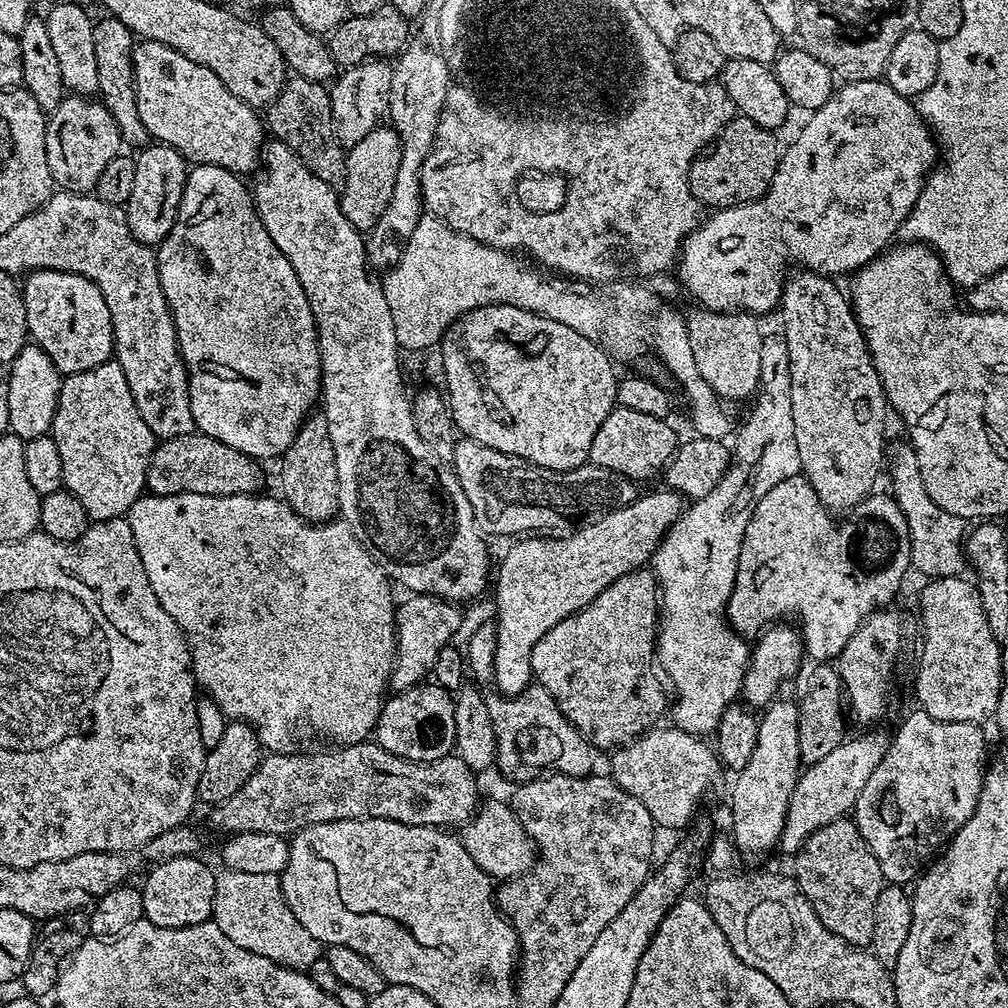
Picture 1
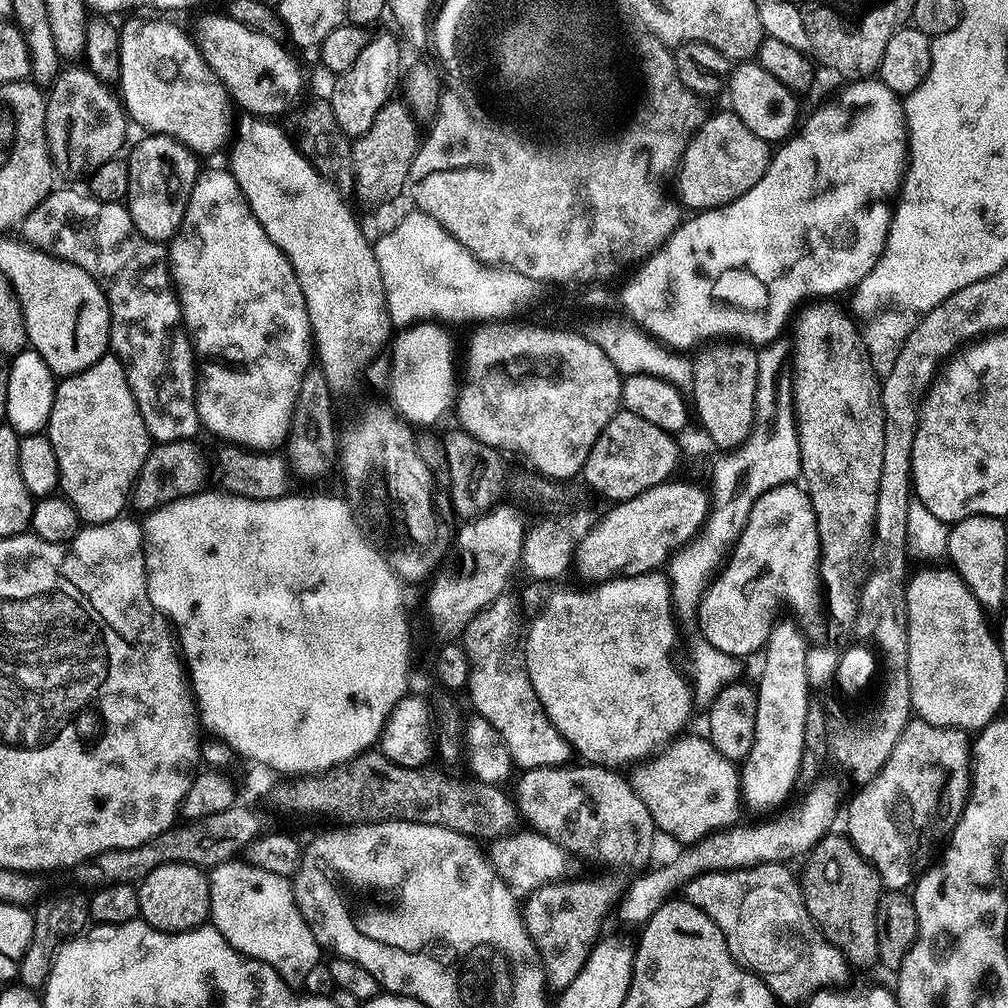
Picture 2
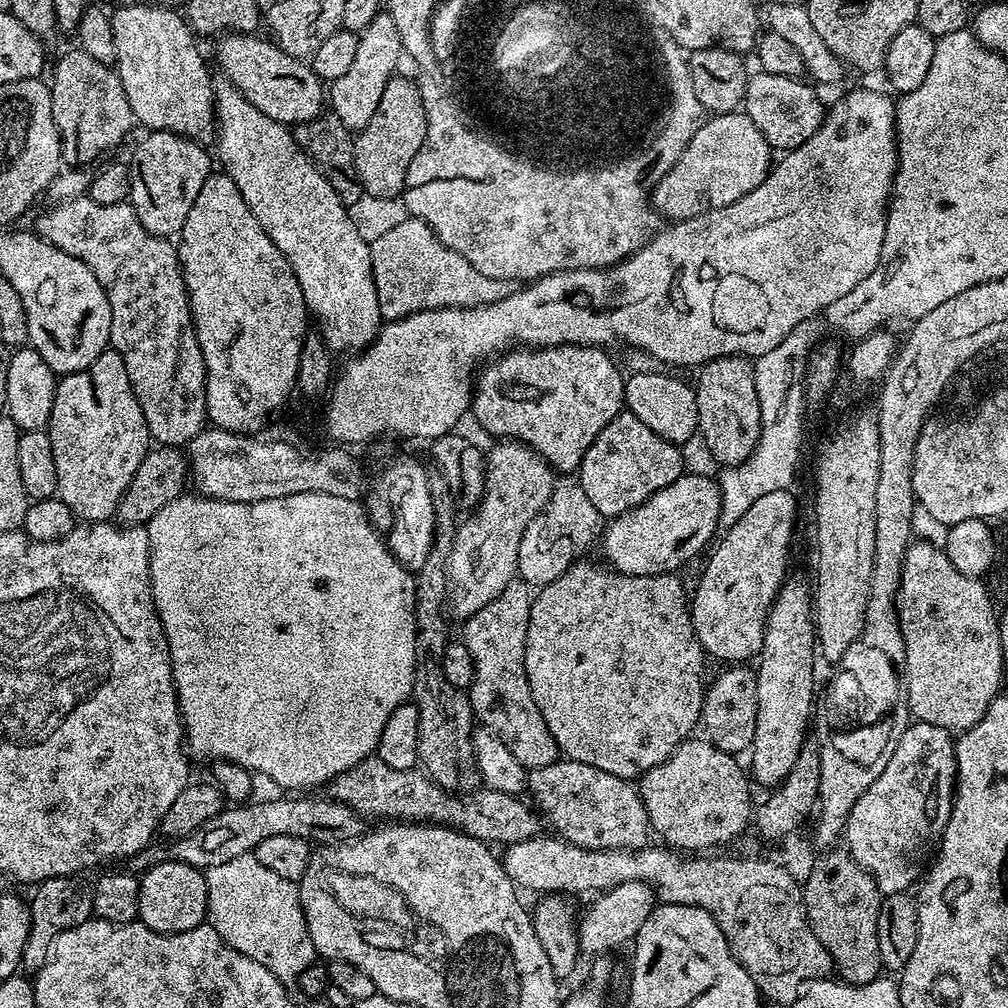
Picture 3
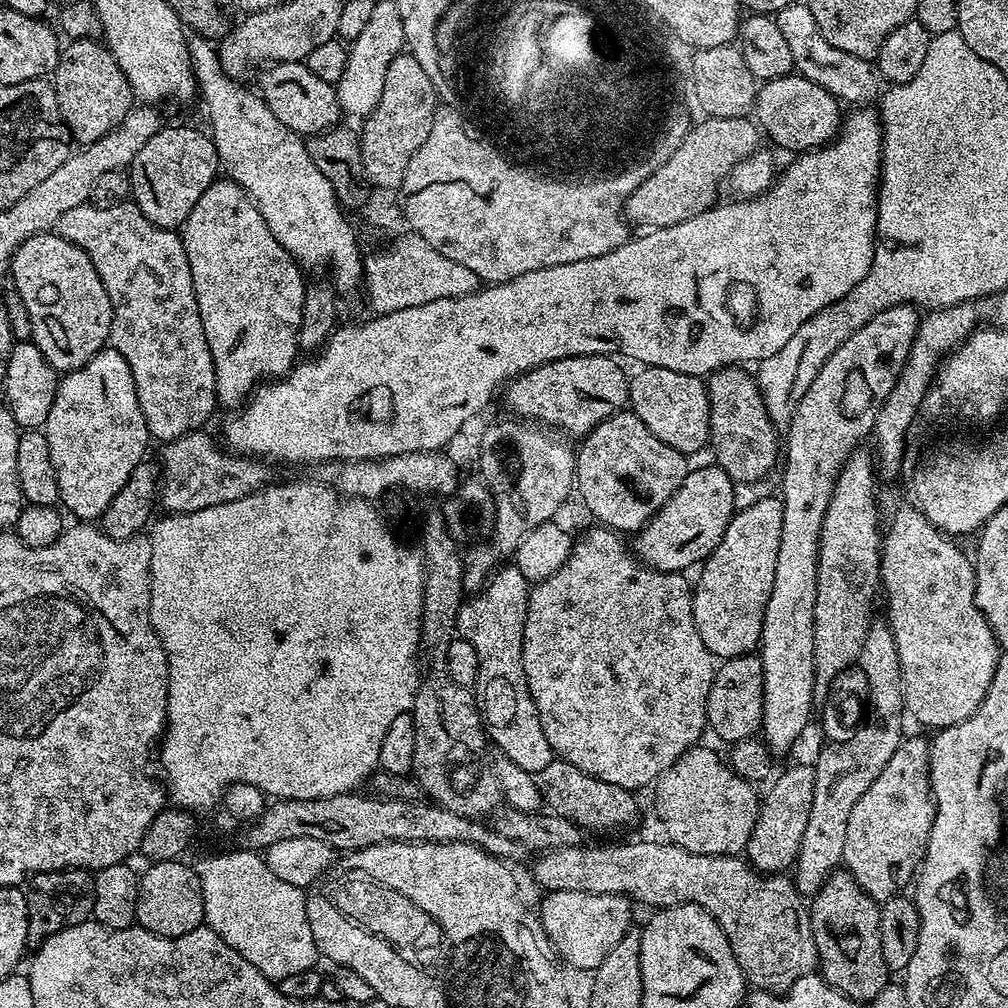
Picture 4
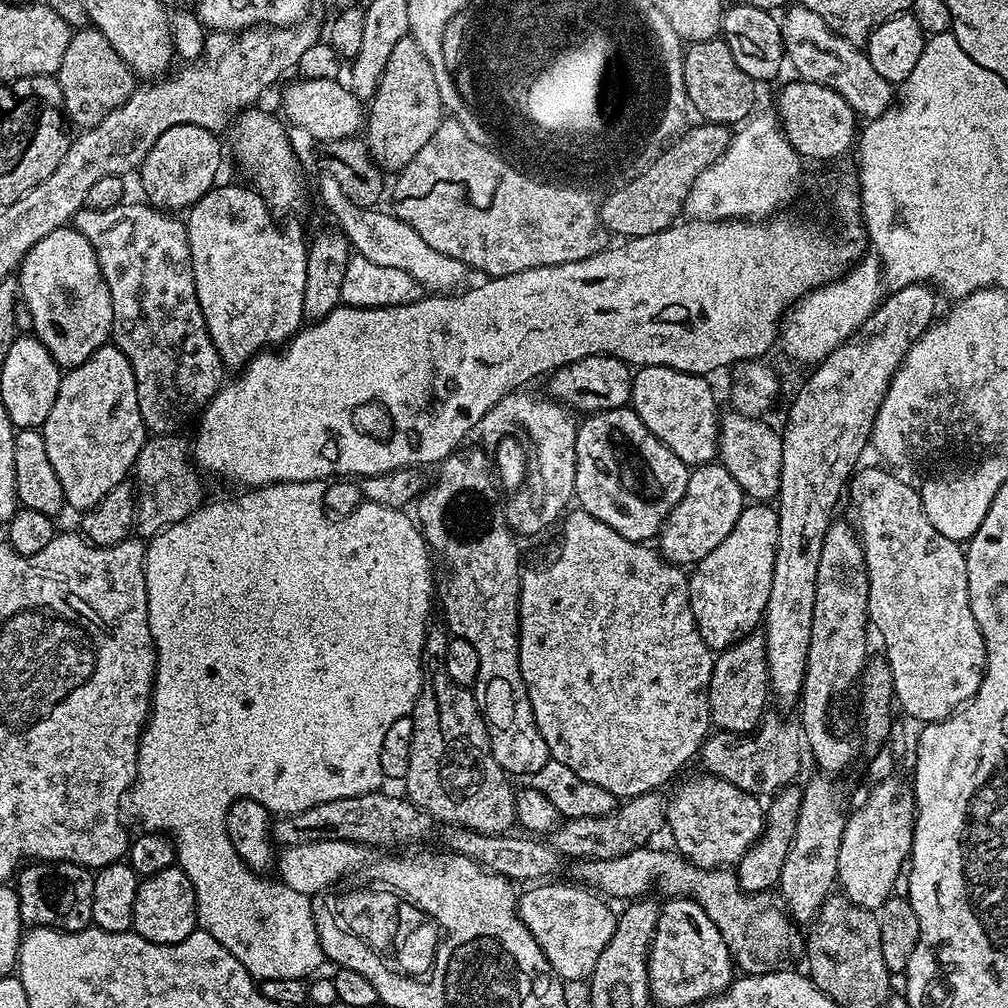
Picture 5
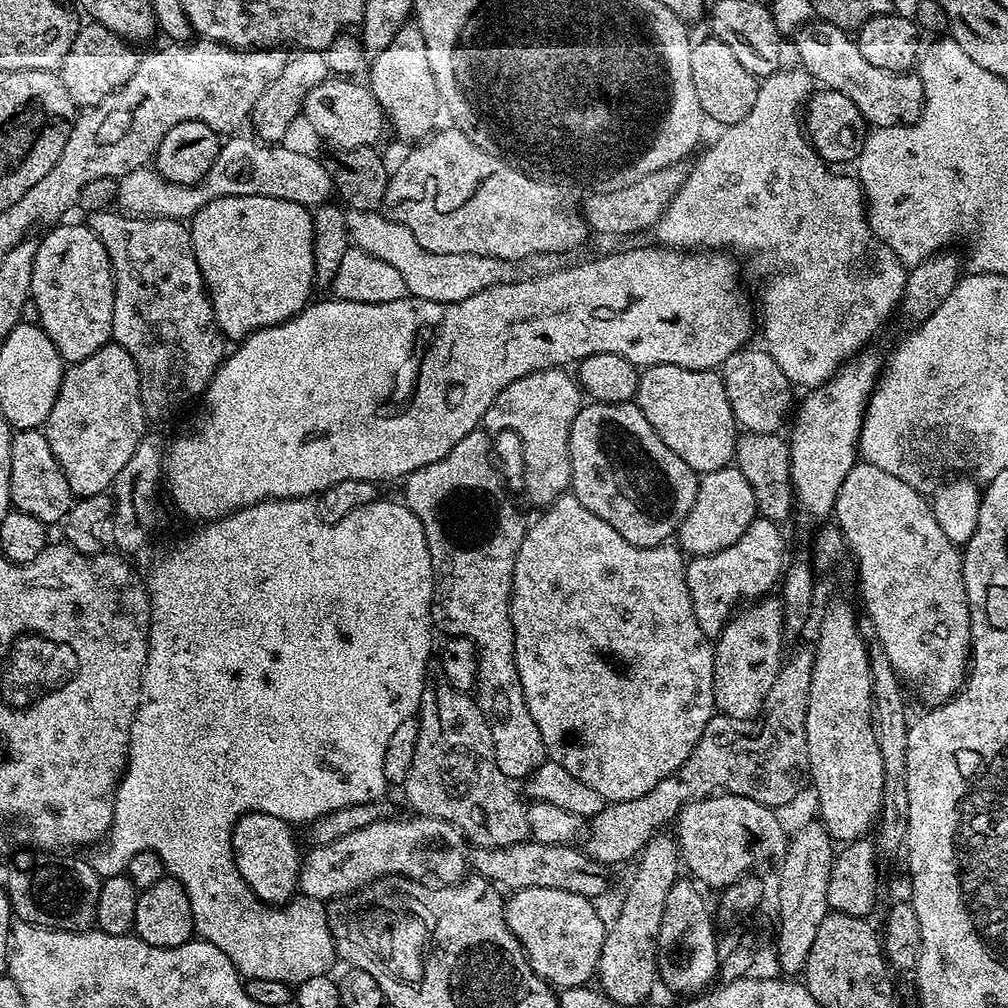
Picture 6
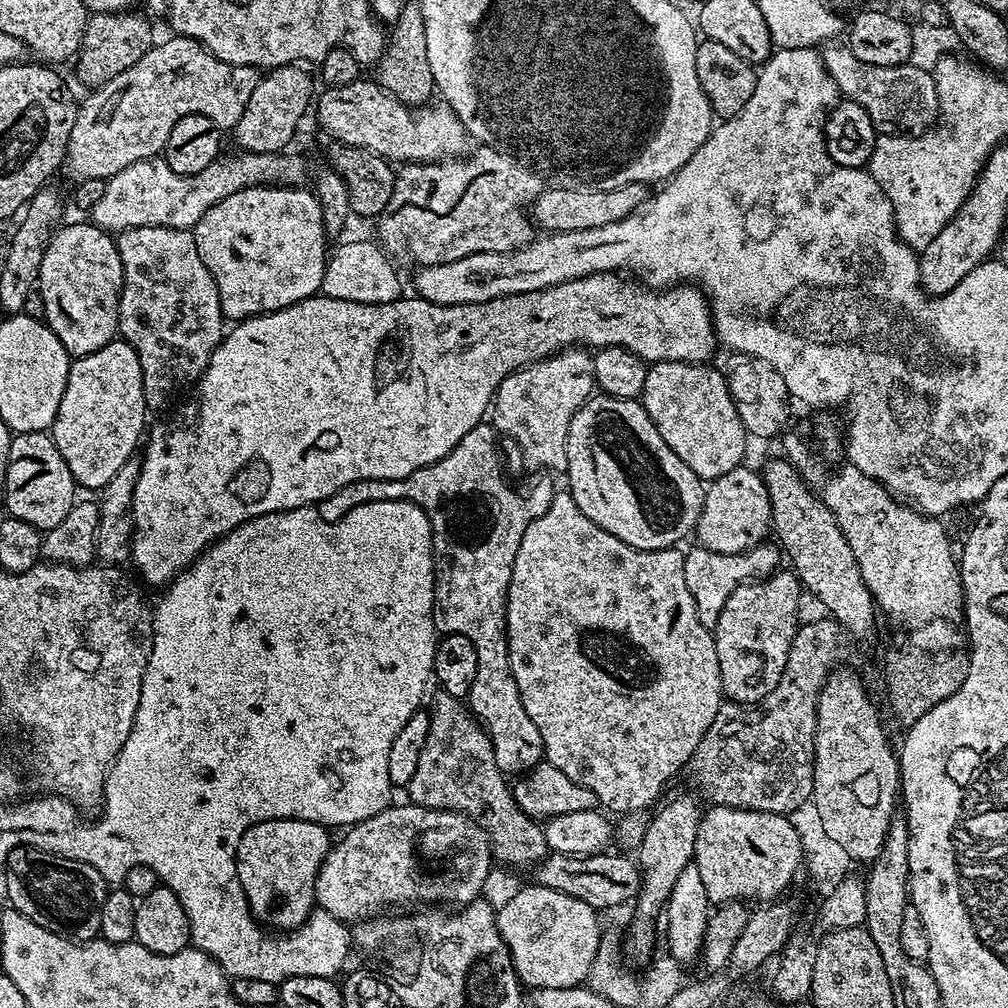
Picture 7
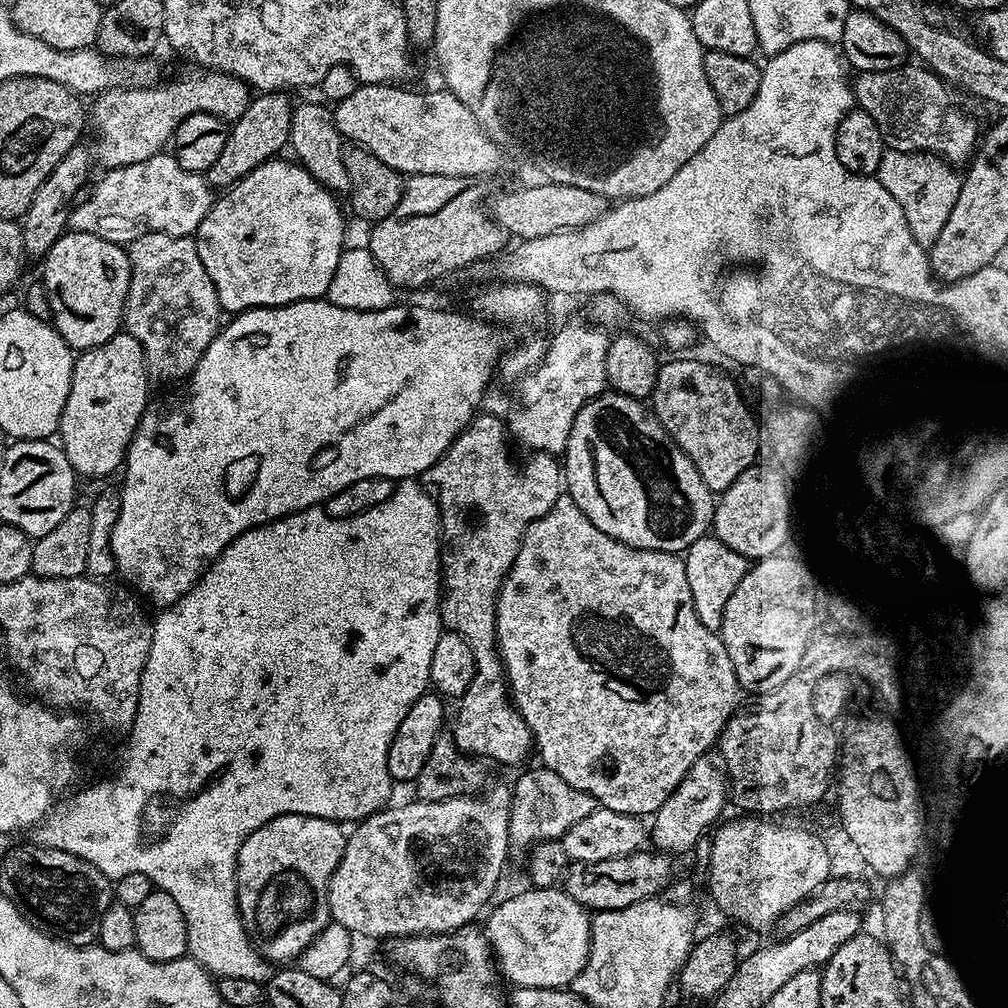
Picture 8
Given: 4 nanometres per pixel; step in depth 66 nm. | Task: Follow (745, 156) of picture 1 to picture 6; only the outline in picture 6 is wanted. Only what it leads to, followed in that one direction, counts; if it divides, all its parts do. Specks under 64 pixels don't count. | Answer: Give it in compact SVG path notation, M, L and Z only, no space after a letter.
M683 163L671 164L662 170L654 170L654 174L646 174L646 178L638 178L638 182L630 182L630 186L622 186L622 190L610 190L606 194L594 194L583 201L582 215L589 229L601 232L604 236L632 236L635 232L655 229L668 203L678 194L684 184L686 168Z

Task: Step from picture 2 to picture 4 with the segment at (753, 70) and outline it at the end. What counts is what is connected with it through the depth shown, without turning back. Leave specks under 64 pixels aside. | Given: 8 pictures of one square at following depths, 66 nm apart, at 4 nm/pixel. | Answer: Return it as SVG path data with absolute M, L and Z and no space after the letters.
M789 74L765 80L757 87L754 120L767 139L769 136L778 147L792 152L788 154L799 154L822 148L835 137L842 123L840 108L841 101L822 90L822 86L810 82L805 76Z

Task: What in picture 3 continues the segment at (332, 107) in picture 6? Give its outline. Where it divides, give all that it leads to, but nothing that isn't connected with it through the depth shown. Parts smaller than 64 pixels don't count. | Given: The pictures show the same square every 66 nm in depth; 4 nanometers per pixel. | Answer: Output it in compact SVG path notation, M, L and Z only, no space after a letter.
M232 32L224 38L216 52L224 71L221 73L262 114L289 126L305 124L321 115L320 107L326 104L325 85L301 57L286 54L279 44L268 38L263 40L260 34Z

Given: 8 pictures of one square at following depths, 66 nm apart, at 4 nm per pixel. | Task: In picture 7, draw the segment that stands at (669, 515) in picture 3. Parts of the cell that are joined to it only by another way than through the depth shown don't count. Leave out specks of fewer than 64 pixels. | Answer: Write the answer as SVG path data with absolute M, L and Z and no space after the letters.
M749 466L730 470L722 478L711 481L704 489L702 510L694 540L697 545L718 554L738 554L755 548L769 535L772 526L772 507L766 494L763 475Z

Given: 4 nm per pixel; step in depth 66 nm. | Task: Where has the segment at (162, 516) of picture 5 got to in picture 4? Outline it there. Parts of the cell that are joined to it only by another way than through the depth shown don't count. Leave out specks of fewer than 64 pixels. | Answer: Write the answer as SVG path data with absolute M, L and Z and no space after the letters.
M197 430L182 438L169 440L161 447L158 460L163 478L158 502L163 511L170 514L192 513L223 502L234 502L260 491L269 483L269 467L263 461L226 451L222 446L221 449L207 432Z

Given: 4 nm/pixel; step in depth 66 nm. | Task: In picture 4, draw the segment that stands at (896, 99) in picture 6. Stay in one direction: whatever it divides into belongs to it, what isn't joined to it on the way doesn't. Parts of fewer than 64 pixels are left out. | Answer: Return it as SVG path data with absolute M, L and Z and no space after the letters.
M794 2L775 13L774 19L778 30L782 30L782 38L786 38L786 46L790 46L792 63L799 75L822 86L822 90L826 90L848 106L868 106L877 99L878 76L873 65L867 60L854 58L852 54L838 50L838 46L830 46L830 42L822 38L822 32L818 30L818 24L814 22L814 16L810 14L807 3Z

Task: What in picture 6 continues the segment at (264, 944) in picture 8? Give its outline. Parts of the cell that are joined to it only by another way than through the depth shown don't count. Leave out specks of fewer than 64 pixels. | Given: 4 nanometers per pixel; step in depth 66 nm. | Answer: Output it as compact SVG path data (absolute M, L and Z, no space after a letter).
M247 812L232 827L232 853L238 874L266 904L283 906L297 895L302 848L300 852L292 828L289 821L261 812Z

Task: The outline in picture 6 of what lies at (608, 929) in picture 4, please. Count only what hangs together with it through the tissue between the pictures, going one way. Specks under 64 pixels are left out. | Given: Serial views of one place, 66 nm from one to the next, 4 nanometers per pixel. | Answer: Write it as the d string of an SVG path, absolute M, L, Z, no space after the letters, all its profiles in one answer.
M518 890L507 897L504 917L524 947L533 970L557 989L583 988L600 965L606 920L596 913L591 899L566 890Z

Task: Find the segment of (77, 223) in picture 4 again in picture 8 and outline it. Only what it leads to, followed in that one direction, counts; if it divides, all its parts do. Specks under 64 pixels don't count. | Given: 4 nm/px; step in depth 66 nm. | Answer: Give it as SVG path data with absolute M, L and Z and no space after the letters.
M142 234L134 243L127 245L130 258L130 290L124 307L123 331L129 332L144 351L149 381L160 384L172 384L175 380L187 381L192 371L198 366L206 346L214 342L217 332L222 327L222 309L218 302L218 290L198 258L198 246L191 236L174 234Z

